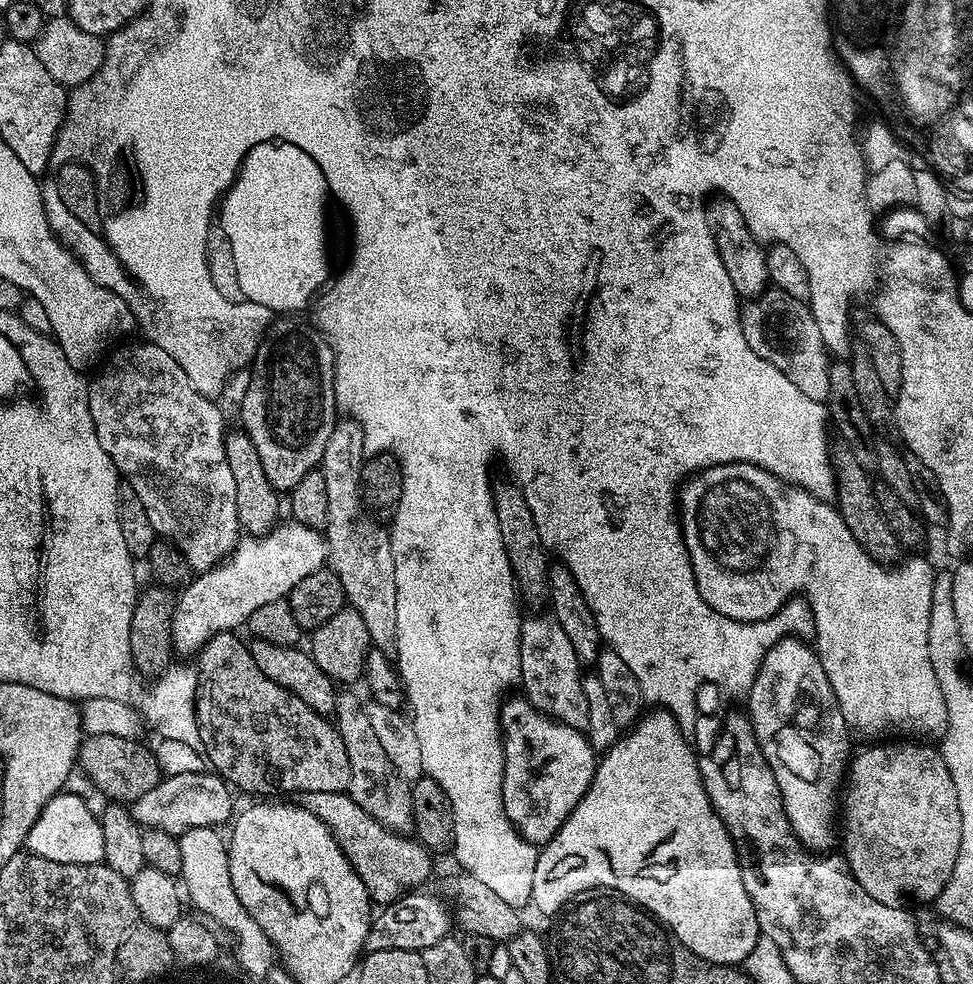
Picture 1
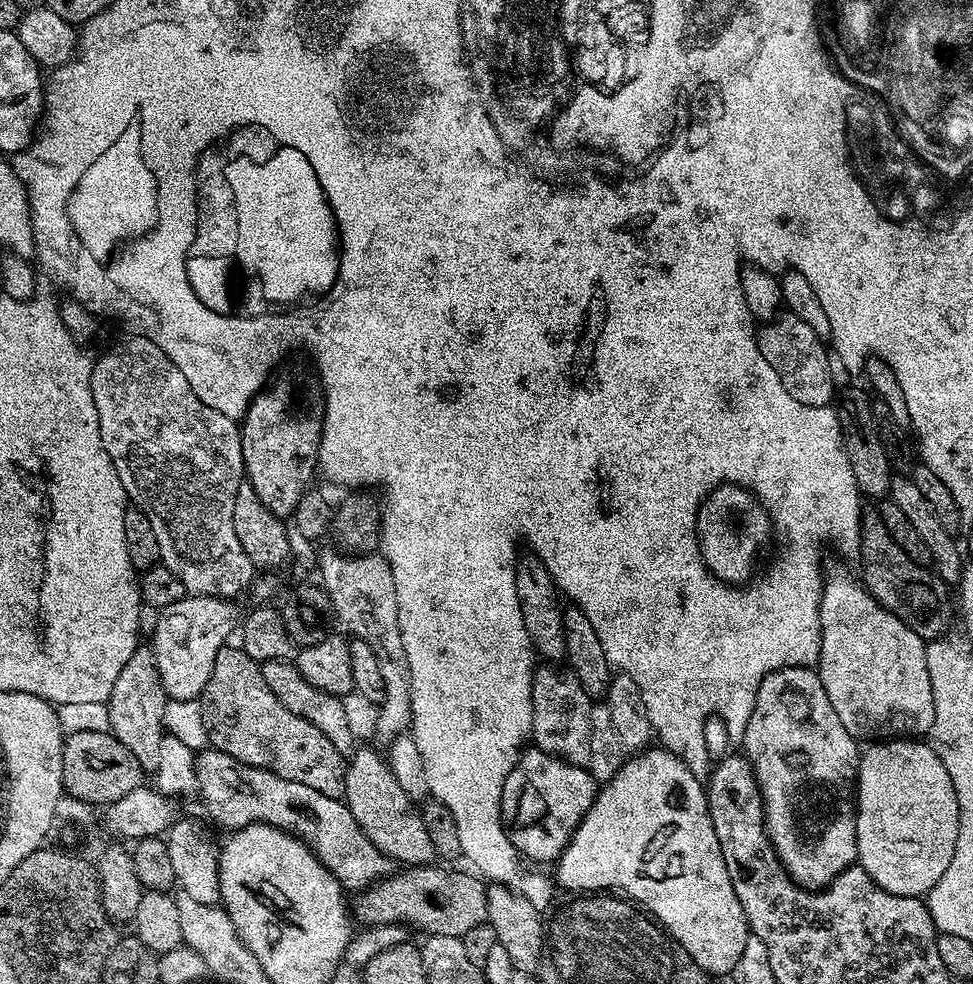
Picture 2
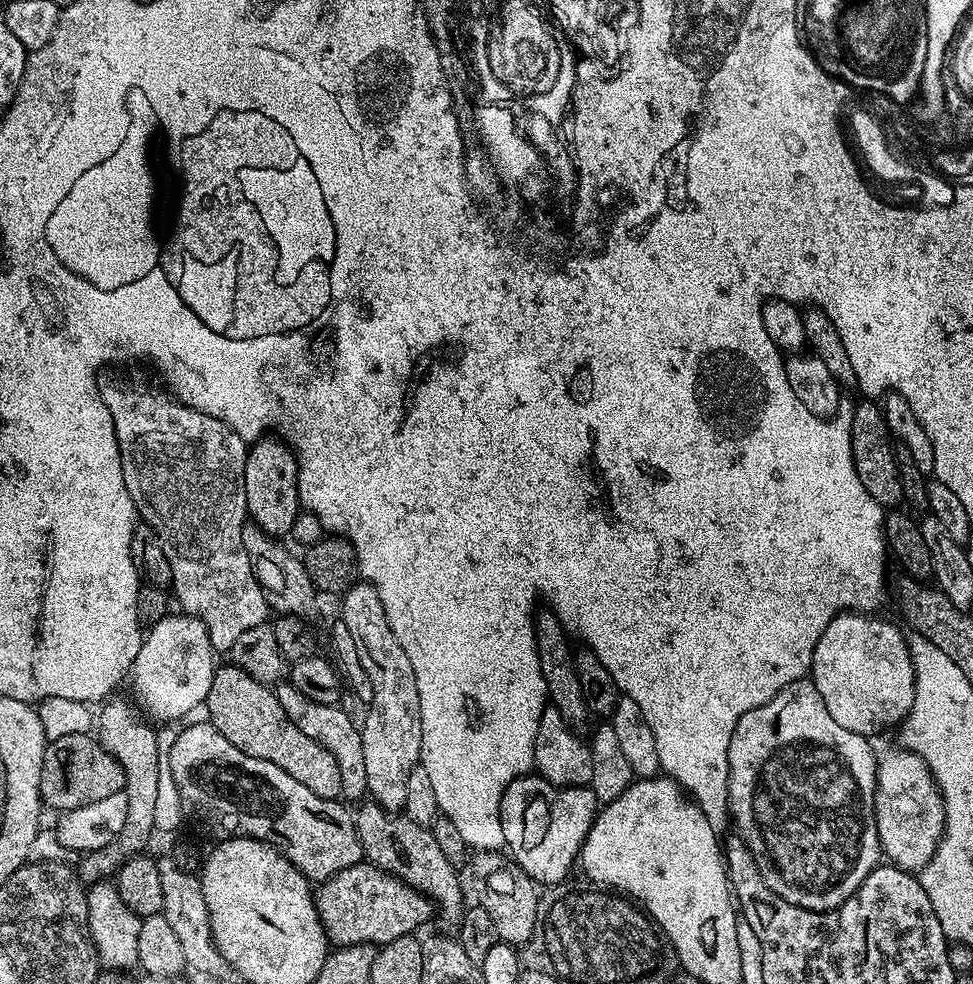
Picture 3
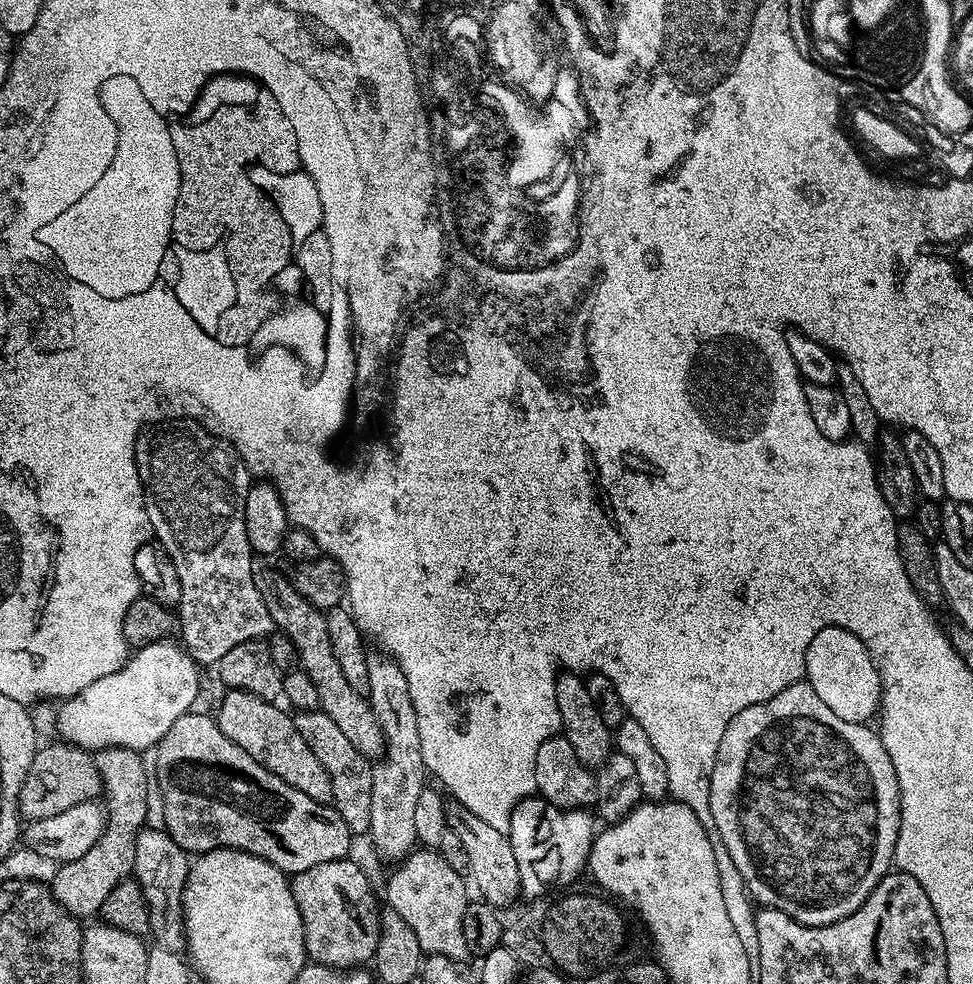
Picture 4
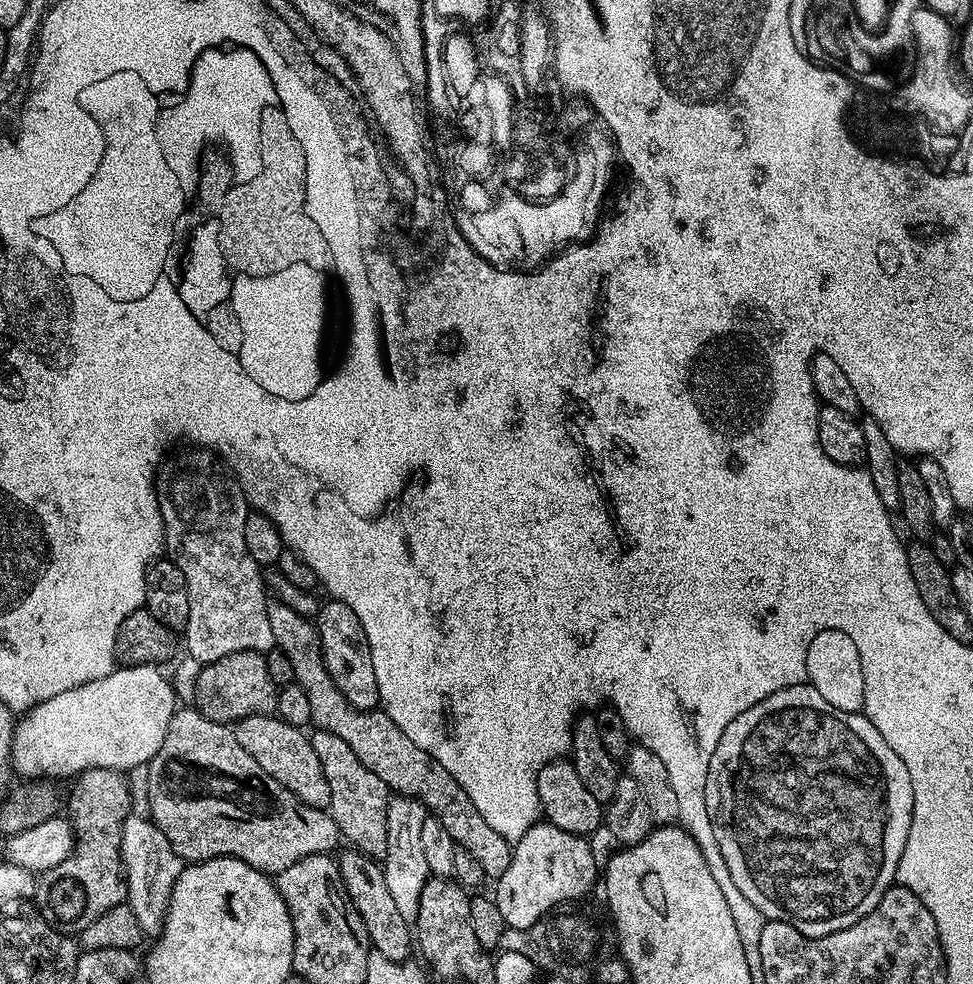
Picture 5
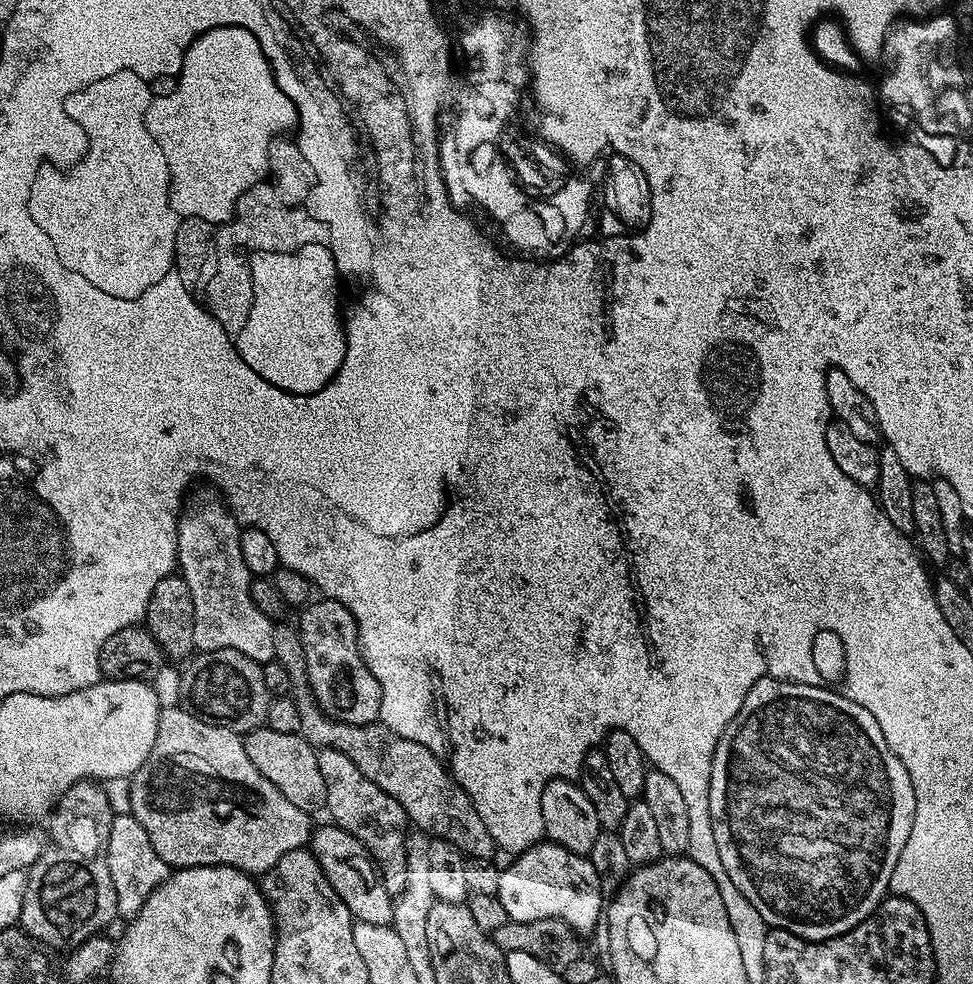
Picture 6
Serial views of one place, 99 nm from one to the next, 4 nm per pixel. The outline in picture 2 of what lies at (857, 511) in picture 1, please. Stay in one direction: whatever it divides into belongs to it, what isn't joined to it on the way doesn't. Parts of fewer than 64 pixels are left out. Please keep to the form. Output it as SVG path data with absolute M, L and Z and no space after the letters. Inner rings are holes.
M865 511L860 517L860 572L862 583L868 593L890 614L897 616L914 634L918 634L926 642L936 642L948 628L954 616L954 604L948 601L949 585L936 575L931 567L913 560L894 538L890 538L890 530L886 530L886 522L882 522L879 511Z

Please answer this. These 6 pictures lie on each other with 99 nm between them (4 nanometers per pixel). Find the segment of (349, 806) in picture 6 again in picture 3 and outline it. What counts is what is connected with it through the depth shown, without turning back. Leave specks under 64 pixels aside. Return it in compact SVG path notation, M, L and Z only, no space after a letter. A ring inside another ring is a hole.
M281 682L275 685L274 691L278 698L278 706L286 710L286 718L306 734L306 738L312 738L330 752L334 762L338 764L338 775L342 778L342 790L340 796L345 801L356 800L360 802L365 799L368 791L366 782L366 757L362 755L362 738L357 721L352 721L340 704L323 704L314 702L312 698L306 698L302 690L295 688L290 682Z

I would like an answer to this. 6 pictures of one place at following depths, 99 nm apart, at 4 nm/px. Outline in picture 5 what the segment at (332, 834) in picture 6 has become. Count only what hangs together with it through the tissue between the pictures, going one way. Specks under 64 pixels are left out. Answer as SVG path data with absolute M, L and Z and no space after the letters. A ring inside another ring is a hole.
M355 850L347 851L338 856L342 882L346 886L346 894L354 910L358 910L366 926L371 947L385 958L407 961L411 957L408 955L414 952L414 932L409 921L402 918L394 897L390 895L383 867L371 856Z

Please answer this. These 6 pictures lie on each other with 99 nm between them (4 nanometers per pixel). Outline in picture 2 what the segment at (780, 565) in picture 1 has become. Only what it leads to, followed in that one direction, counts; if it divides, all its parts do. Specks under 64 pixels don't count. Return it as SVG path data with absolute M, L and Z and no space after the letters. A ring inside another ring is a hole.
M721 484L705 496L696 515L696 537L708 571L717 580L733 586L753 579L756 559L768 539L773 539L772 521L763 504L739 484ZM753 571L753 572L752 572ZM829 575L824 582L824 593L820 599L820 658L818 661L818 671L820 681L826 690L826 698L830 698L830 706L834 706L834 714L838 714L838 719L842 726L851 736L855 736L857 741L879 742L887 741L889 738L920 738L925 734L931 733L932 723L934 722L934 690L930 690L930 674L924 671L924 649L926 641L910 626L903 624L890 610L883 608L879 602L868 593L867 588L859 579L851 580L848 576Z

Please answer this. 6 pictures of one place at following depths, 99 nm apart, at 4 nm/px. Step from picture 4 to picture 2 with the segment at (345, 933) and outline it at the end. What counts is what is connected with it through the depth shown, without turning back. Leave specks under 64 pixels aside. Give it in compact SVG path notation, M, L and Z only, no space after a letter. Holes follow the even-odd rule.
M430 863L400 870L404 872L393 871L371 888L363 889L356 901L351 901L351 915L359 923L361 920L364 926L398 924L412 930L421 928L421 933L430 936L446 934L462 938L466 930L487 921L488 893L485 885L471 871L455 872L452 866L436 867L435 863Z

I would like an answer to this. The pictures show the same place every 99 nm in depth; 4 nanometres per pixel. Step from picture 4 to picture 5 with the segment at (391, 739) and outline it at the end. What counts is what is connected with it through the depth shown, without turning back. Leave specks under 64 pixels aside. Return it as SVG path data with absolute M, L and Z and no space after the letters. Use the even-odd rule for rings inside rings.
M393 795L388 801L386 810L386 854L382 857L382 867L386 886L402 918L415 921L418 914L418 902L422 898L422 890L430 878L426 857L422 851L422 822L426 809L418 800L410 796Z

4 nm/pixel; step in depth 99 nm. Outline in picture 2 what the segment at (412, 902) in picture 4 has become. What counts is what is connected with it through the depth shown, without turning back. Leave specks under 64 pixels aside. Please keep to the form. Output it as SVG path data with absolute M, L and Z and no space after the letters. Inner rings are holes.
M357 747L347 761L344 769L344 794L342 797L347 804L350 814L354 814L354 822L362 826L362 834L382 850L389 860L399 862L404 866L419 866L430 864L437 859L434 850L434 842L430 842L430 834L426 834L426 826L420 817L420 808L406 795L402 786L398 786L398 778L394 778L392 771L388 769L387 761L372 748Z

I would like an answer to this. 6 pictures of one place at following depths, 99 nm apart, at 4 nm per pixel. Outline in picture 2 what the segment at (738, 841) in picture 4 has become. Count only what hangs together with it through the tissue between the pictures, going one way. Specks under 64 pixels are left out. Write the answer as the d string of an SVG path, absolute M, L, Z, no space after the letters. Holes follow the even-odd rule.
M780 668L774 673L776 685L772 689L768 686L761 687L760 693L756 695L754 710L750 714L750 722L746 722L746 730L742 737L746 757L753 775L756 776L756 785L760 788L760 803L764 811L764 829L768 832L768 841L771 842L773 850L776 851L776 859L781 868L788 873L788 877L799 884L802 888L819 890L827 886L842 870L853 867L857 863L856 854L856 786L857 786L857 764L860 762L861 753L856 750L858 741L851 736L842 726L838 714L834 714L834 706L830 706L830 698L826 698L826 690L820 681L819 671L812 668Z

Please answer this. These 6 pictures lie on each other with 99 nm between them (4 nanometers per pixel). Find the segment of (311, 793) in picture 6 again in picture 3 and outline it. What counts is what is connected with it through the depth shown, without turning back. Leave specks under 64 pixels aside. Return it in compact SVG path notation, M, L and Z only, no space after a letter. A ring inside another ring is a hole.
M231 662L217 667L212 674L210 694L206 701L210 710L210 723L222 734L222 738L234 742L242 754L250 754L250 758L262 758L266 762L274 762L278 770L286 770L290 778L302 782L306 790L318 794L318 798L335 800L342 790L342 778L338 775L338 764L334 762L330 752L318 746L312 738L306 738L290 718L286 718L286 710L278 706L275 691L269 685L250 678L241 668Z

